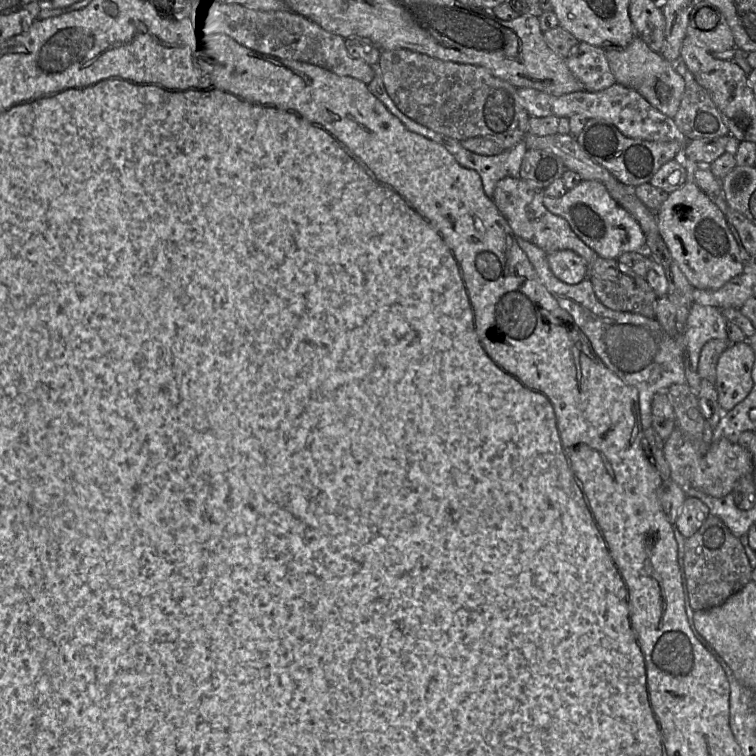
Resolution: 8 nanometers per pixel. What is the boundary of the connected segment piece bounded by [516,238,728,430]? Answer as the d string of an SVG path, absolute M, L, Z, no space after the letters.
M516 238L536 274L546 289L566 310L586 335L597 357L628 385L638 390L641 425L643 430L652 426L651 402L655 394L667 392L673 384L686 383L686 358L690 369L697 372L701 349L712 339L728 339L726 319L721 309L693 303L686 322L677 335L670 335L656 318L638 313L615 311L604 306L596 297L589 279L577 284L559 280L551 271L547 253L538 246Z

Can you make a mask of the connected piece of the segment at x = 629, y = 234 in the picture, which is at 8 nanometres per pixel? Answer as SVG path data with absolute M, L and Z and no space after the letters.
M582 180L560 198L546 196L543 204L551 213L564 218L573 232L599 257L618 259L625 252L649 255L639 223L610 196L601 182Z

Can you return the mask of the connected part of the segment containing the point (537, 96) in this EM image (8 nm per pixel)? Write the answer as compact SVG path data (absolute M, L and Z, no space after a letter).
M619 83L598 92L577 91L560 96L550 95L534 88L520 87L518 88L518 95L521 98L522 106L533 117L569 118L578 114L587 119L599 118L612 123L623 135L629 138L654 142L677 142L682 146L682 153L688 142L673 118L652 106L636 90Z

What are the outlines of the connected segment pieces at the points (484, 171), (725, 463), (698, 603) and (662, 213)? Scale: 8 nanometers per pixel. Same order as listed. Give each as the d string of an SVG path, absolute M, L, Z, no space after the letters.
M443 134L443 146L454 156L463 167L475 170L481 177L483 188L487 197L492 199L497 182L506 177L520 178L520 166L527 151L522 140L514 147L503 150L501 153L484 156L471 152L461 143Z
M676 427L664 440L665 458L670 467L670 479L679 486L691 486L716 498L731 493L735 485L746 475L754 474L754 461L751 452L739 443L726 438L712 442L705 454L699 454L692 443Z
M710 515L699 530L684 544L684 570L690 605L694 611L722 605L730 596L752 581L752 566L745 549L728 527Z
M687 180L655 212L659 232L674 260L694 288L717 290L743 274L745 260L719 207L697 185Z

